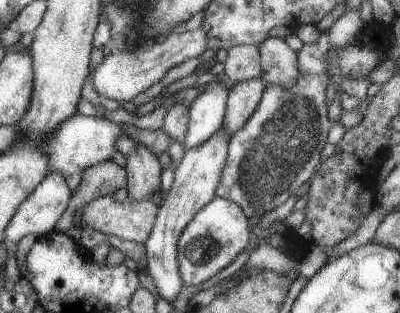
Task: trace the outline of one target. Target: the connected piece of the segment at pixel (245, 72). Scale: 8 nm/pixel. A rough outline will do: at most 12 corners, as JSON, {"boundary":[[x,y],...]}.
{"boundary":[[258,46],[226,50],[223,75],[232,83],[260,75]]}

